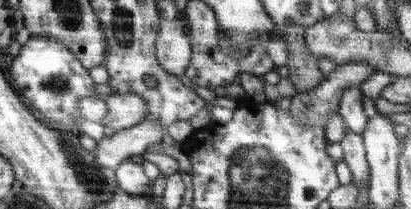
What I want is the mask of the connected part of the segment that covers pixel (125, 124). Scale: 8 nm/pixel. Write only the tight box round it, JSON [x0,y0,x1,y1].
[101,93,147,132]

